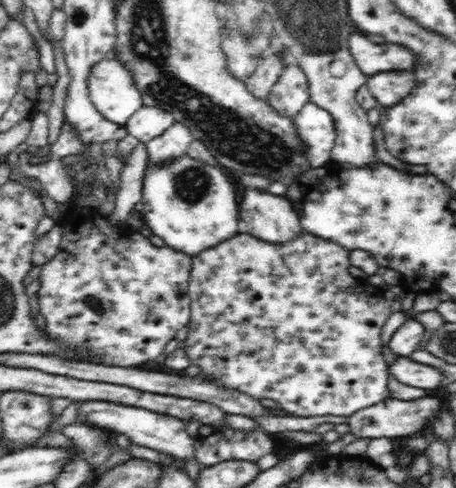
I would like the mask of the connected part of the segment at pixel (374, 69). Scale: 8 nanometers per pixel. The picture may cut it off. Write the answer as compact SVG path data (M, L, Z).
M356 32L348 39L348 48L356 65L368 76L381 71L413 71L415 55L400 44L372 44Z

